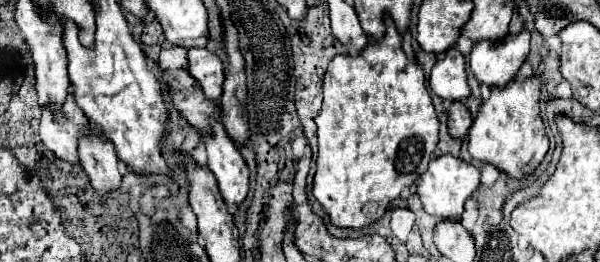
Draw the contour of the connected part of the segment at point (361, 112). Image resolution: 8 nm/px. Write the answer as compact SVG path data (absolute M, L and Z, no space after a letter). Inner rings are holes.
M386 18L386 36L380 42L370 42L358 56L334 56L328 64L322 92L324 102L316 116L318 160L312 192L334 226L358 230L380 220L400 192L426 172L438 144L440 122L424 86L424 72L404 54L402 36L392 18Z

